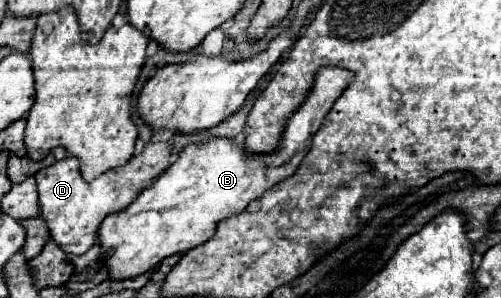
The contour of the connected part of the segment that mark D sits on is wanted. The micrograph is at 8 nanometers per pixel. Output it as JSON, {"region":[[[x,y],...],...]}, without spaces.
{"region":[[[148,141],[140,155],[134,155],[126,165],[110,169],[96,177],[94,181],[86,181],[80,175],[80,159],[66,157],[56,161],[50,167],[44,167],[36,173],[36,185],[40,195],[40,215],[44,217],[50,237],[66,251],[82,255],[94,243],[98,235],[98,227],[106,215],[124,209],[132,199],[144,189],[152,179],[170,165],[172,161],[172,143],[170,141]]]}

